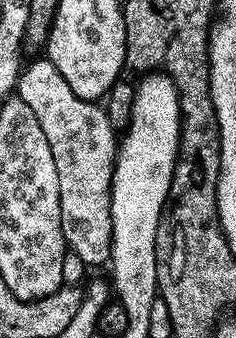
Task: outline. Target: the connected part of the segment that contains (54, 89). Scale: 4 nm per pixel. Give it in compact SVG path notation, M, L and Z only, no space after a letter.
M30 61L19 76L17 97L25 100L49 140L53 164L57 164L57 188L61 200L61 228L67 249L81 256L84 267L99 266L111 260L111 181L115 167L117 130L106 109L86 102L57 72L51 61Z

